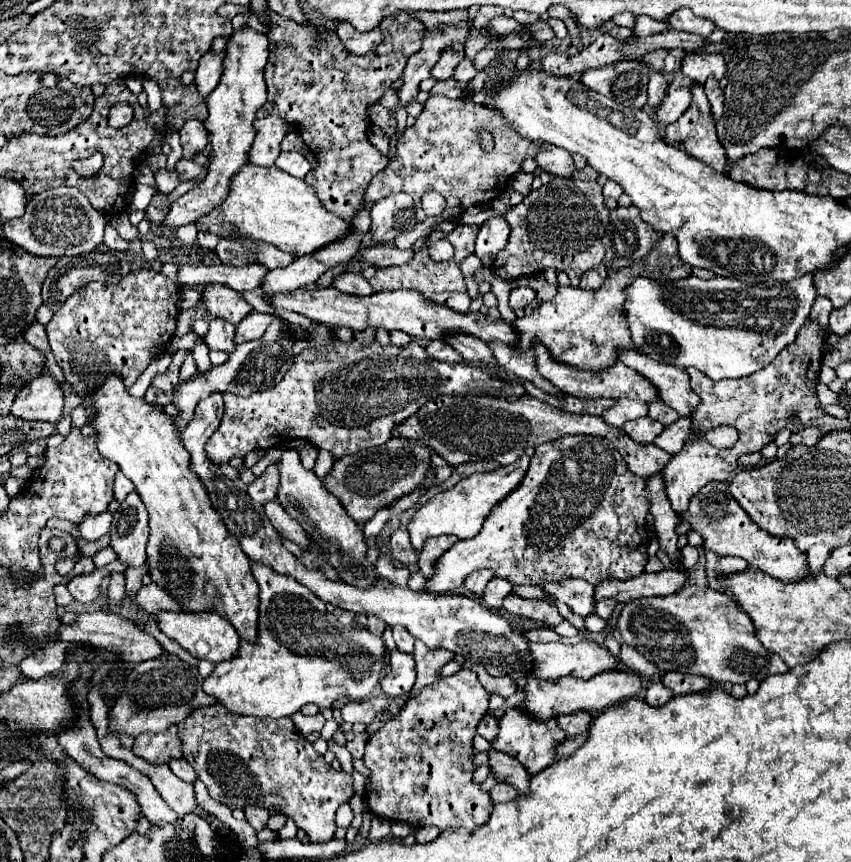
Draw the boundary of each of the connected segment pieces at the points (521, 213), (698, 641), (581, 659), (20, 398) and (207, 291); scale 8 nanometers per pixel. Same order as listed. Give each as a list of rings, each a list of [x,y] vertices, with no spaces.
[[[554,178],[548,186],[542,186],[540,190],[530,192],[528,196],[524,196],[524,200],[518,206],[508,210],[506,218],[512,228],[510,240],[506,248],[500,252],[500,256],[496,258],[496,262],[492,264],[492,270],[502,280],[514,280],[520,276],[542,274],[546,268],[556,268],[556,270],[568,272],[572,284],[578,286],[580,276],[586,270],[598,266],[606,254],[602,238],[608,226],[608,216],[610,216],[610,210],[604,206],[602,186],[596,180],[578,182],[572,178]]]
[[[688,586],[676,592],[676,596],[658,596],[658,598],[636,598],[624,604],[618,630],[626,644],[634,646],[646,660],[654,662],[658,668],[666,672],[682,672],[682,674],[698,674],[714,680],[716,684],[746,684],[748,680],[764,680],[772,674],[788,672],[788,666],[780,656],[768,652],[760,640],[754,636],[754,624],[740,610],[738,602],[728,592],[716,592],[712,588],[698,588]]]
[[[554,642],[554,644],[530,644],[532,648],[532,656],[536,660],[536,668],[532,670],[534,678],[542,678],[542,680],[558,680],[560,676],[576,676],[576,678],[592,678],[600,672],[608,672],[608,670],[618,670],[620,668],[620,660],[604,646],[596,644],[596,642],[580,642],[580,644],[562,644],[562,642]]]
[[[42,374],[18,392],[10,414],[22,420],[42,420],[56,424],[62,416],[62,406],[64,396],[58,382],[50,374]]]
[[[204,284],[202,302],[214,318],[224,318],[232,324],[238,324],[244,316],[248,316],[248,312],[252,312],[252,306],[242,298],[242,294],[224,284]]]

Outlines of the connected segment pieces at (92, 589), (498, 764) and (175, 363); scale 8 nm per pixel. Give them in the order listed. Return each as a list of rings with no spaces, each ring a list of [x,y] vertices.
[[[119,560],[104,566],[103,568],[96,568],[92,573],[86,576],[76,576],[72,578],[72,582],[68,582],[68,590],[70,594],[78,600],[78,602],[92,602],[100,596],[100,582],[112,572],[122,572],[127,567]]]
[[[490,748],[488,750],[488,766],[490,766],[490,770],[498,782],[510,784],[518,794],[528,792],[530,774],[526,772],[526,768],[516,758]]]
[[[184,350],[176,352],[176,354],[172,356],[170,368],[168,368],[164,374],[158,374],[158,376],[152,378],[152,386],[158,388],[158,390],[162,390],[162,392],[172,392],[172,390],[178,386],[178,382],[180,382],[180,380],[178,380],[178,372],[180,372],[180,366],[182,366],[182,362],[184,362],[184,356],[186,356]]]

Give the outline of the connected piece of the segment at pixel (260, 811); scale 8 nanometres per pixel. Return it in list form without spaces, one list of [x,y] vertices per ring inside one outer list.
[[[246,808],[246,820],[252,824],[254,830],[262,830],[266,828],[268,824],[268,818],[270,818],[270,812],[264,810],[264,808]]]

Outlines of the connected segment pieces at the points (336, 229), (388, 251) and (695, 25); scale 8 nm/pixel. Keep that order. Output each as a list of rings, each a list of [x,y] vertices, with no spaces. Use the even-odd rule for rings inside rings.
[[[246,164],[232,178],[230,194],[224,204],[196,220],[196,226],[202,232],[220,234],[222,238],[230,238],[228,232],[232,228],[232,232],[240,232],[240,236],[274,244],[276,248],[296,256],[312,254],[350,232],[350,222],[328,212],[310,184],[276,166],[260,168],[254,164]]]
[[[372,244],[368,248],[362,250],[362,262],[370,262],[376,268],[384,268],[384,266],[400,266],[406,264],[414,258],[414,250],[400,250],[396,246],[390,244]]]
[[[686,8],[672,14],[668,18],[668,24],[670,24],[670,28],[684,30],[684,32],[690,32],[690,34],[698,34],[698,36],[704,36],[704,38],[710,36],[714,32],[714,28],[716,28],[710,20],[696,16],[692,10],[686,10]]]

